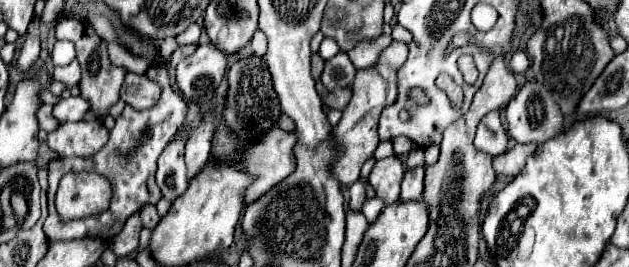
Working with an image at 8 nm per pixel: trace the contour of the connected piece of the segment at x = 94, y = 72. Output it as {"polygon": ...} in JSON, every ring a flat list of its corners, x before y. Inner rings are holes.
{"polygon":[[63,17,63,19,59,19,55,23,55,37,57,39,67,39,67,41,75,43,77,61,81,65,81,83,79,83,81,97,85,97,91,103,91,111,99,113,99,117,103,119,107,115,109,107,119,101,119,91,121,91,121,85,125,81,127,71,123,67,117,67,117,65,113,65,109,61,107,43,105,43,105,39,101,39,97,35,95,29,87,29,87,25,81,25,81,23,79,23,79,27,77,27,77,21,73,17]]}

